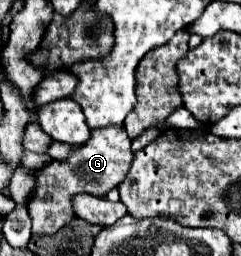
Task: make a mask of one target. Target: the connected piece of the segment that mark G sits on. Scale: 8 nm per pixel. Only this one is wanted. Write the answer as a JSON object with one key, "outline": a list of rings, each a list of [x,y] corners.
{"outline":[[[101,127],[91,131],[91,137],[81,147],[73,149],[67,159],[51,161],[43,169],[35,171],[35,191],[27,201],[27,211],[33,219],[33,233],[53,235],[61,227],[69,225],[75,219],[75,211],[71,207],[71,199],[77,193],[105,197],[111,189],[115,189],[125,175],[129,173],[133,161],[131,141],[127,137],[125,127]]]}

